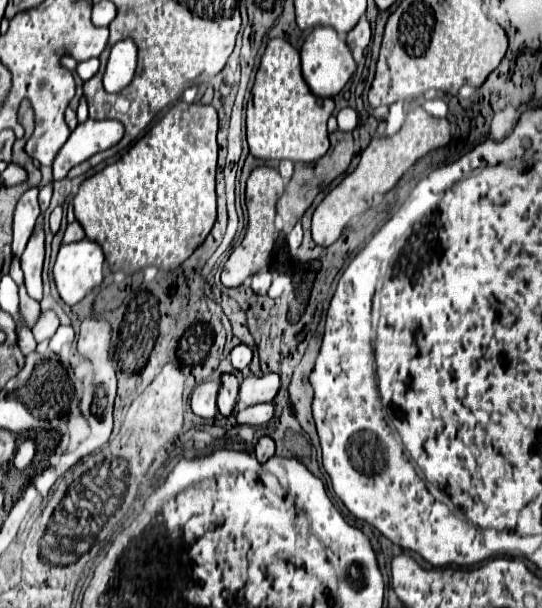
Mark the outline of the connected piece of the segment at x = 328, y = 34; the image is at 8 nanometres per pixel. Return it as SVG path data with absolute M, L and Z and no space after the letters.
M315 27L307 35L307 39L301 47L301 67L303 67L303 77L305 77L311 93L317 97L335 97L357 71L357 63L351 55L347 43L343 39L339 39L339 35L337 35L337 31L333 31L333 27Z

